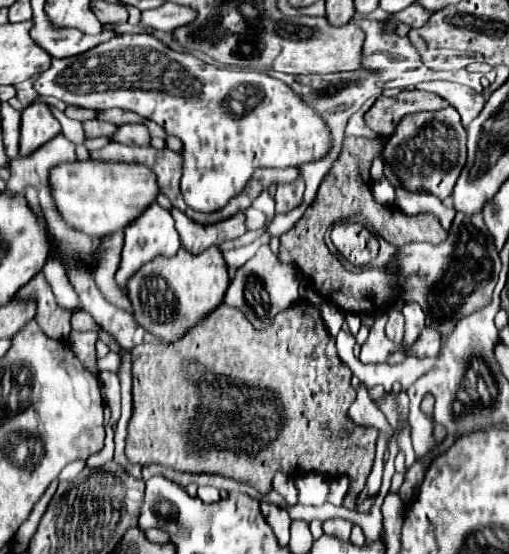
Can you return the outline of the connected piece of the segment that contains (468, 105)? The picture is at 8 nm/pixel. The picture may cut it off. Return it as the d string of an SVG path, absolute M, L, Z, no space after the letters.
M423 81L423 83L417 83L415 89L425 89L425 91L437 93L443 99L447 99L459 111L465 127L479 115L479 111L485 105L485 97L481 93L477 93L477 91L473 91L473 89L465 87L465 85L459 85L459 83Z

